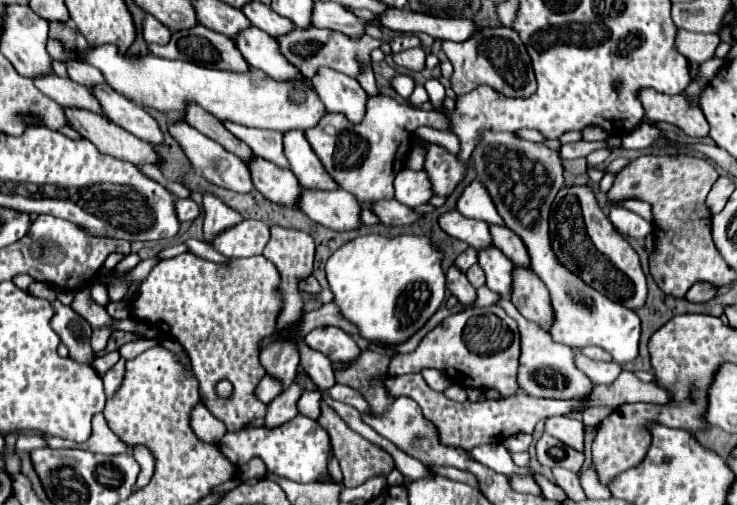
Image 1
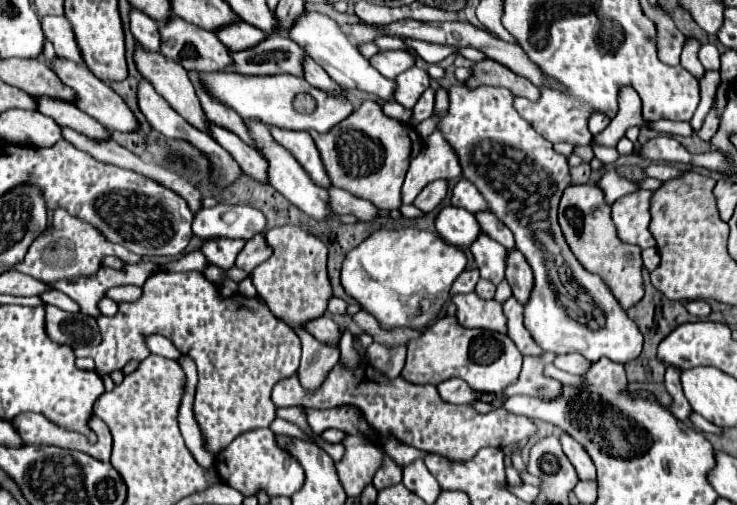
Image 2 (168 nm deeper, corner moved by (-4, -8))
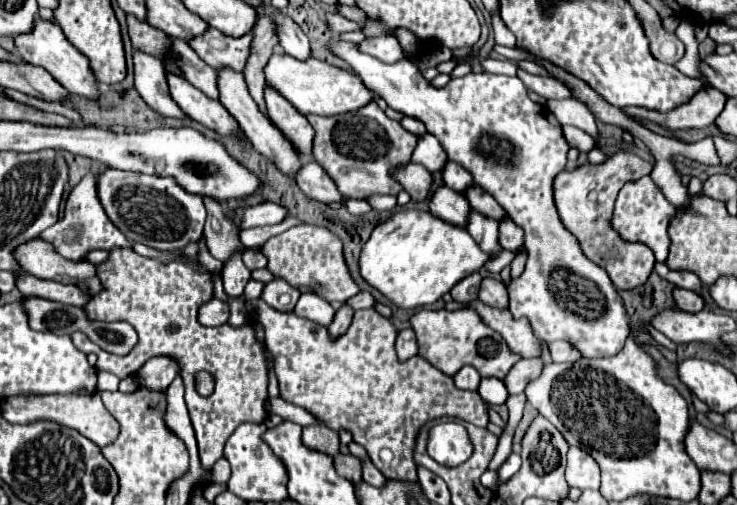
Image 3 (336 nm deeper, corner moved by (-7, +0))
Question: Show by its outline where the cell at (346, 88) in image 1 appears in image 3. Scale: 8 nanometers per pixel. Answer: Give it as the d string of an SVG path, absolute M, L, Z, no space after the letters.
M264 3L262 7L256 9L260 15L262 13L272 13L274 19L278 19L278 37L280 37L280 45L284 49L284 53L300 59L300 61L308 61L312 57L310 51L310 41L306 37L306 33L282 11L270 7L268 3Z

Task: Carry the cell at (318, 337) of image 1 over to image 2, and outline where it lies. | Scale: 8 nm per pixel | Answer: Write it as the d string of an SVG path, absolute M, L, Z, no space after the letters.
M321 315L317 319L307 321L303 329L309 331L313 337L317 337L321 343L327 343L327 345L337 345L339 339L341 339L341 331L329 315Z

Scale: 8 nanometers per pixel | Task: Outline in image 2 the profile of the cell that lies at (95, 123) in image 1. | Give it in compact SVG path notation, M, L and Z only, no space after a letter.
M35 97L37 111L55 119L61 127L71 127L91 139L107 139L107 131L101 123L87 117L83 111L77 109L75 103L61 101L61 99L47 99L47 97Z

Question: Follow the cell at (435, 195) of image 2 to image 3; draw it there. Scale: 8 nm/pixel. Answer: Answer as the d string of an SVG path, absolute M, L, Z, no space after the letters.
M408 163L406 169L396 169L394 177L402 183L402 187L410 193L412 201L424 201L432 187L432 173L424 167Z

